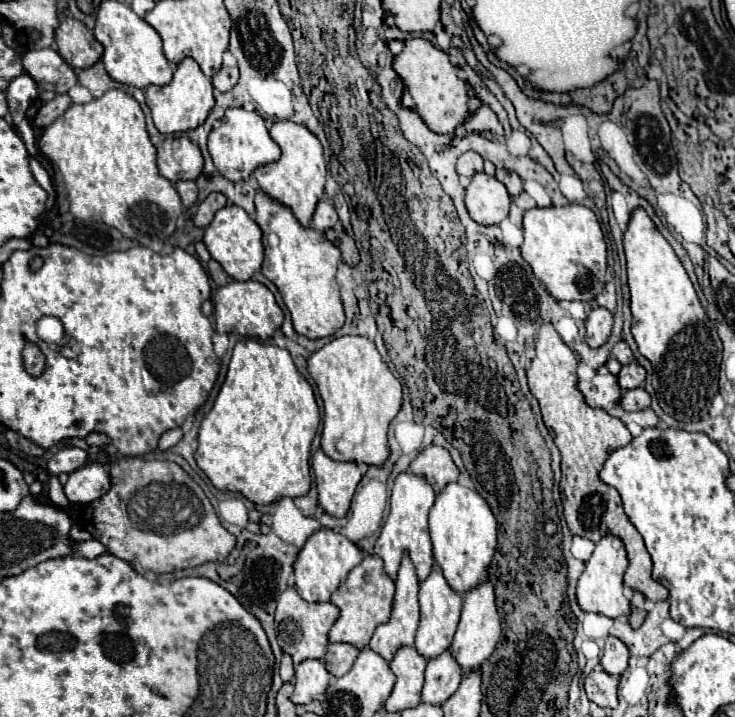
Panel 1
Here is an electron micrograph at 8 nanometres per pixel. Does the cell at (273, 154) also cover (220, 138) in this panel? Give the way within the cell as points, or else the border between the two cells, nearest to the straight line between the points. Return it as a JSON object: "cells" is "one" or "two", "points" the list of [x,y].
{"cells":"one","points":[[226,151],[217,139]]}

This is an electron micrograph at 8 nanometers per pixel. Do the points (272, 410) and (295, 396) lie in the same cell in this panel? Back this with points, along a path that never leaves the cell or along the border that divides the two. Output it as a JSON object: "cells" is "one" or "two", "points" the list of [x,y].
{"cells":"one","points":[[286,396]]}

